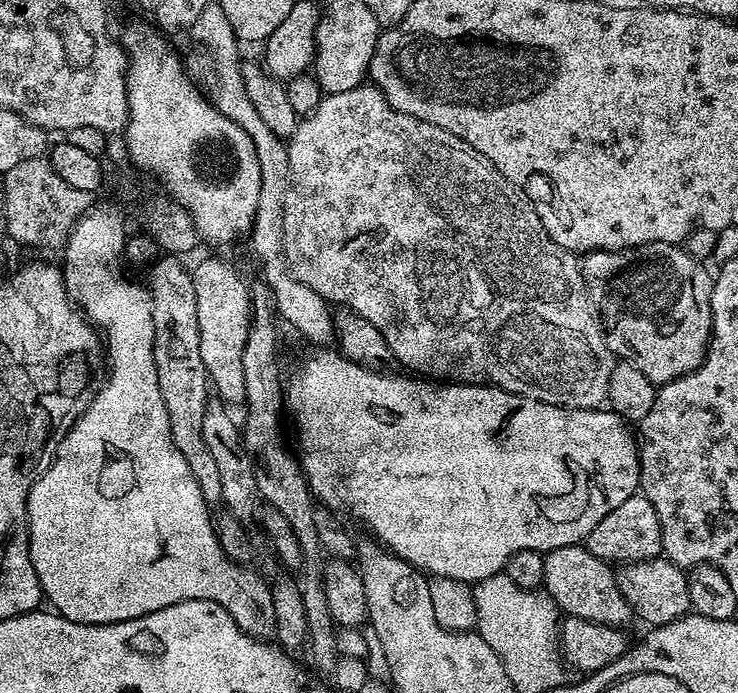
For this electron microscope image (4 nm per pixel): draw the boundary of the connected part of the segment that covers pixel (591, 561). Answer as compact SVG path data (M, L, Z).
M580 544L562 546L543 553L543 557L543 591L551 596L552 601L564 616L593 620L615 628L620 628L628 619L633 619L632 608L625 602L618 590L616 572L605 561L590 554L587 547Z

